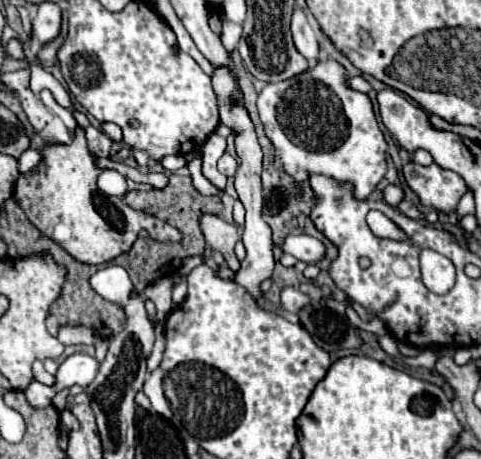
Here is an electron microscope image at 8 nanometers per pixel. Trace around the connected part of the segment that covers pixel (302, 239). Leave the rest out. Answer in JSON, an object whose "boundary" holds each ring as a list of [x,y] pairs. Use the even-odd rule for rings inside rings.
{"boundary":[[[285,236],[281,248],[283,252],[293,254],[297,260],[303,260],[307,264],[321,260],[325,254],[325,246],[313,236]]]}

